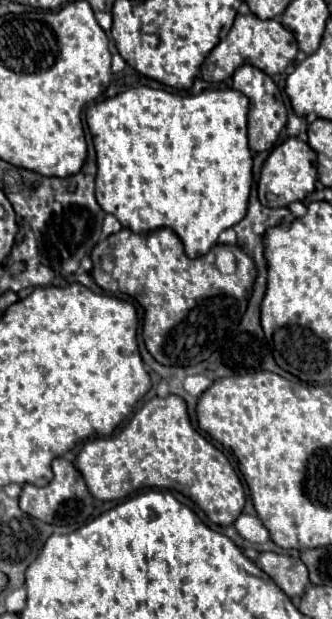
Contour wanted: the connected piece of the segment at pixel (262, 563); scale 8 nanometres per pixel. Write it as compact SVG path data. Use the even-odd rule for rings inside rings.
M259 553L255 561L289 597L301 597L309 583L307 567L301 559L293 559L281 553Z

